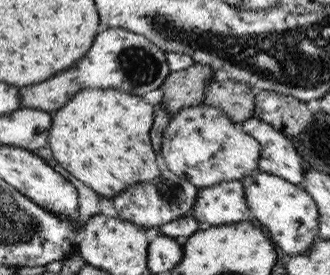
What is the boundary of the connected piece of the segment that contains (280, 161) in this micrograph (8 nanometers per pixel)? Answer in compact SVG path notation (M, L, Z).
M257 117L244 120L239 126L241 131L259 143L257 170L281 177L294 185L300 184L304 172L301 172L299 154L295 152L289 138Z

